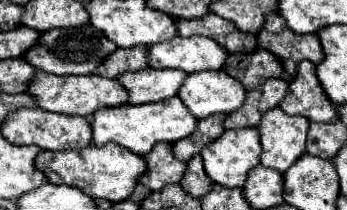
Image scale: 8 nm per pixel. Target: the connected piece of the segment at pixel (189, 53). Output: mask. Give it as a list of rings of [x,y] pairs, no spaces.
[[[172,37],[148,47],[148,67],[180,69],[196,73],[206,69],[224,69],[228,53],[216,47],[210,37]]]

